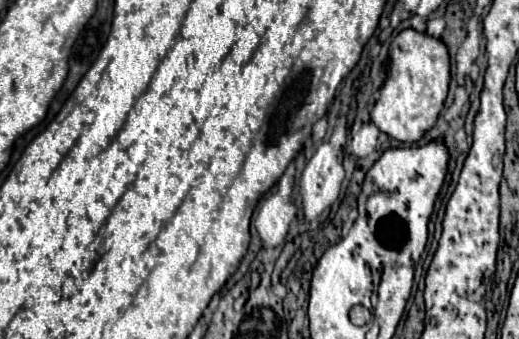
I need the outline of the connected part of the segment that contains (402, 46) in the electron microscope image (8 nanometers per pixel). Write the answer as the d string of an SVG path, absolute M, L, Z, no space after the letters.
M413 29L401 31L389 45L389 69L379 99L371 109L371 121L379 131L401 143L419 141L437 121L449 89L449 53L441 39L417 33Z

